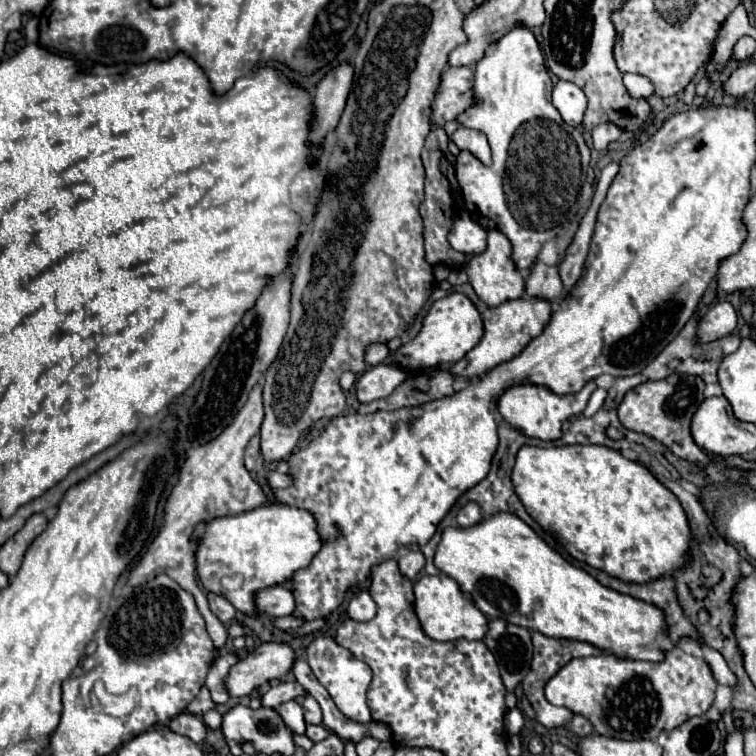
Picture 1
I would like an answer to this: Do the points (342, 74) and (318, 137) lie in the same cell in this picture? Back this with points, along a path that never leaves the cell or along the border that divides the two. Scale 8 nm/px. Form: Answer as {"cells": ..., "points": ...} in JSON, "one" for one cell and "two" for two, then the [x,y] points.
{"cells":"one","points":[[333,106]]}

